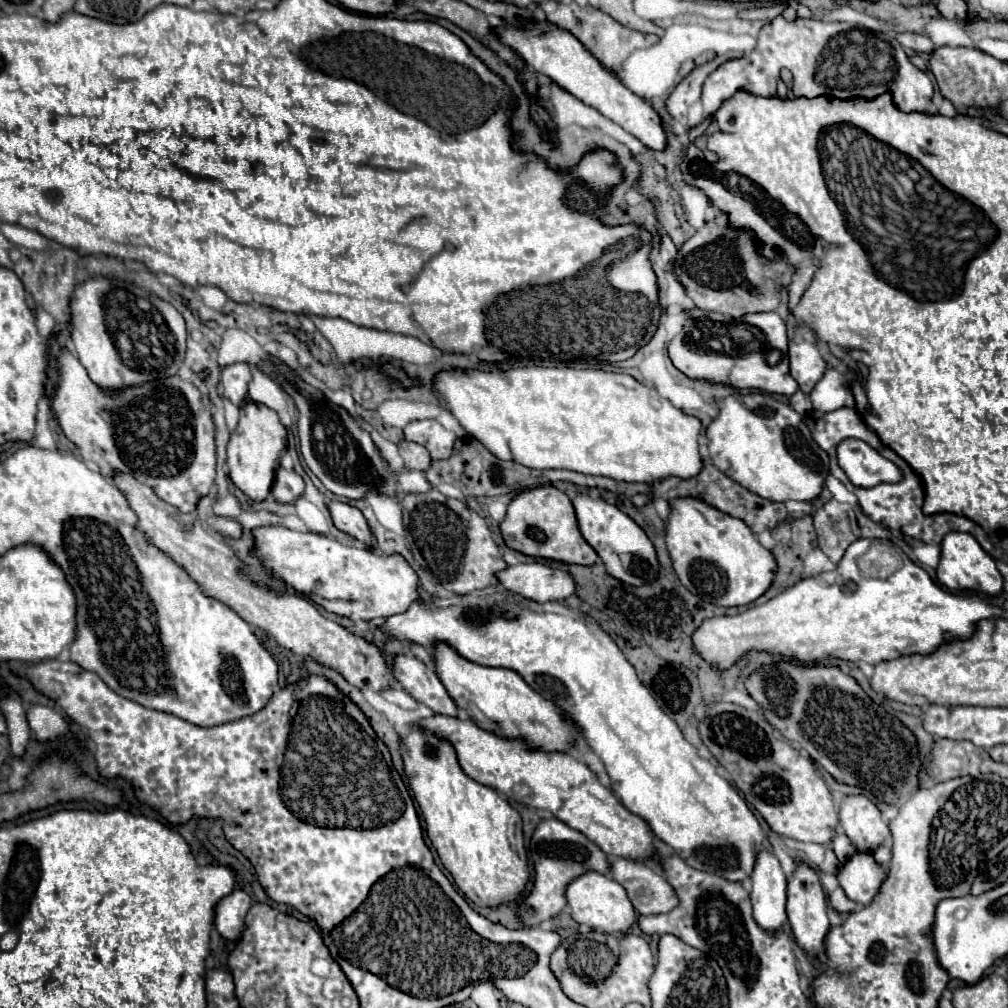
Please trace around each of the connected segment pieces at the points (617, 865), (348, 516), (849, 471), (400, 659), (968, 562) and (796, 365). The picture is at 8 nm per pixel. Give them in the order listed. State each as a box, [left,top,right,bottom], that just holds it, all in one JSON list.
[[610,860,678,914],[326,500,374,544],[838,440,900,488],[392,654,456,716],[936,532,1004,596],[790,340,826,392]]

